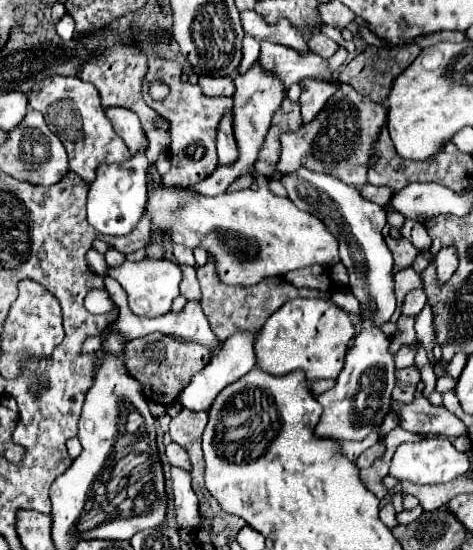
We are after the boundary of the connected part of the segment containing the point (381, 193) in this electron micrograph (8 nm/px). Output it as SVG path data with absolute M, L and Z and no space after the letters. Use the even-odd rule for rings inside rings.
M366 183L366 185L360 189L360 195L362 195L364 199L368 199L368 201L374 201L376 205L386 205L388 199L392 197L392 191L390 191L388 187L372 187L372 185Z

